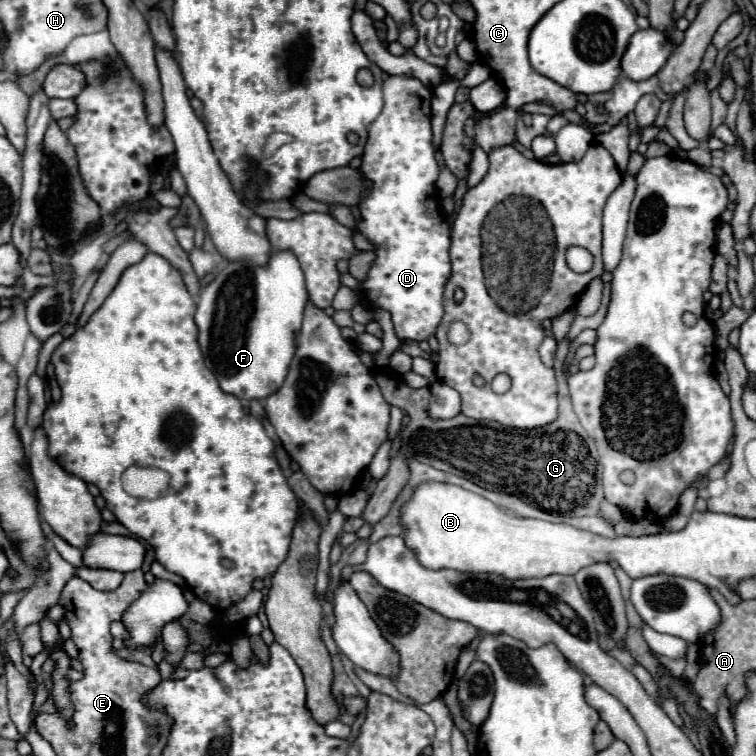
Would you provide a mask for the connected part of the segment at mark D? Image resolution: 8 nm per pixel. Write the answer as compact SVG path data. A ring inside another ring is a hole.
M390 75L384 81L384 109L370 127L370 137L366 141L360 165L366 179L374 183L374 191L370 191L370 195L366 195L366 199L362 199L360 203L362 221L358 223L358 231L364 233L372 245L378 247L376 261L368 273L368 279L364 281L365 300L372 309L384 307L392 313L398 339L414 341L424 341L430 335L434 335L442 319L442 291L446 281L450 279L450 225L438 213L438 197L434 195L440 171L432 147L430 101L432 89L424 85L420 79L410 75Z

